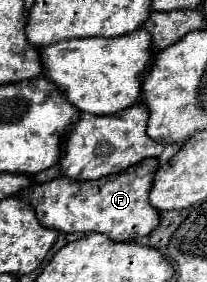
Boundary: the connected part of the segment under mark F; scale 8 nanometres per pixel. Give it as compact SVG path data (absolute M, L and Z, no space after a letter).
M147 158L121 174L109 176L109 180L105 178L97 182L77 182L61 176L47 184L35 184L19 192L19 198L33 206L43 226L57 232L101 232L115 242L131 242L133 238L149 236L161 222L159 212L149 204L155 172L157 160Z

